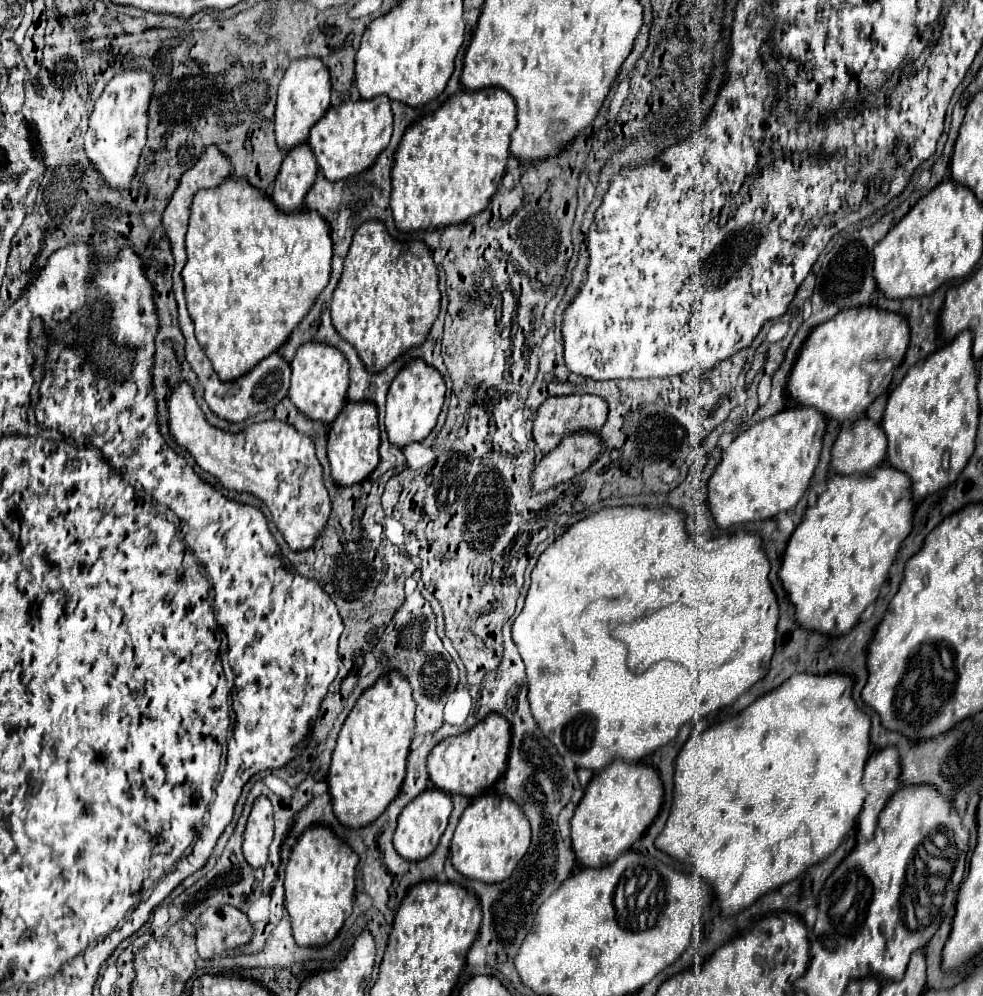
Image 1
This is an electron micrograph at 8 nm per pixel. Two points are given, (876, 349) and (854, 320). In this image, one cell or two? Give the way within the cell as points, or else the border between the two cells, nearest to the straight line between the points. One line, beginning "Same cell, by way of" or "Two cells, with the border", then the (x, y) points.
Same cell, by way of (860, 337)

